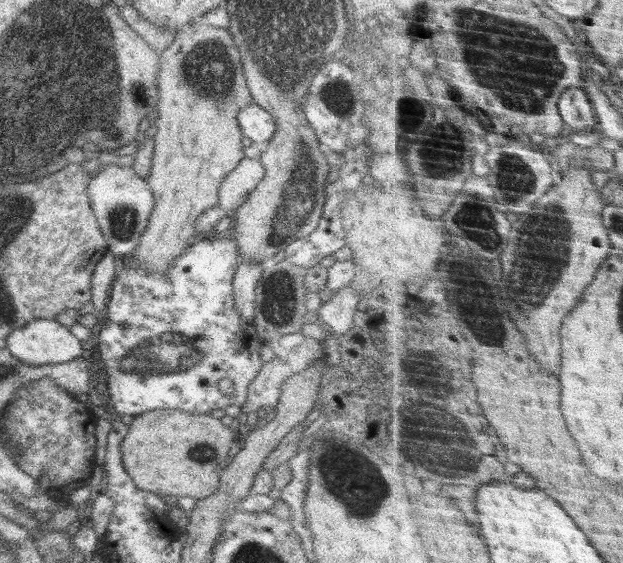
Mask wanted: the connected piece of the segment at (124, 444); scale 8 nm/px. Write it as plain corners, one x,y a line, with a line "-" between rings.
156,409
136,415
132,420
132,423
129,425
129,428
130,430
128,430
128,434
121,442
123,468
124,471
130,475
130,478
140,490
145,490
159,496
163,496
170,501
173,501
175,498
181,496
206,499
207,497
215,496
217,494
217,490
220,488
220,477
218,476
216,470
218,470
218,464
220,464
220,462
224,462
226,457
228,457
230,448
235,446
235,442
233,440
236,437
232,429
230,429
229,426
224,425
220,419
212,417
211,414
194,414
174,409

